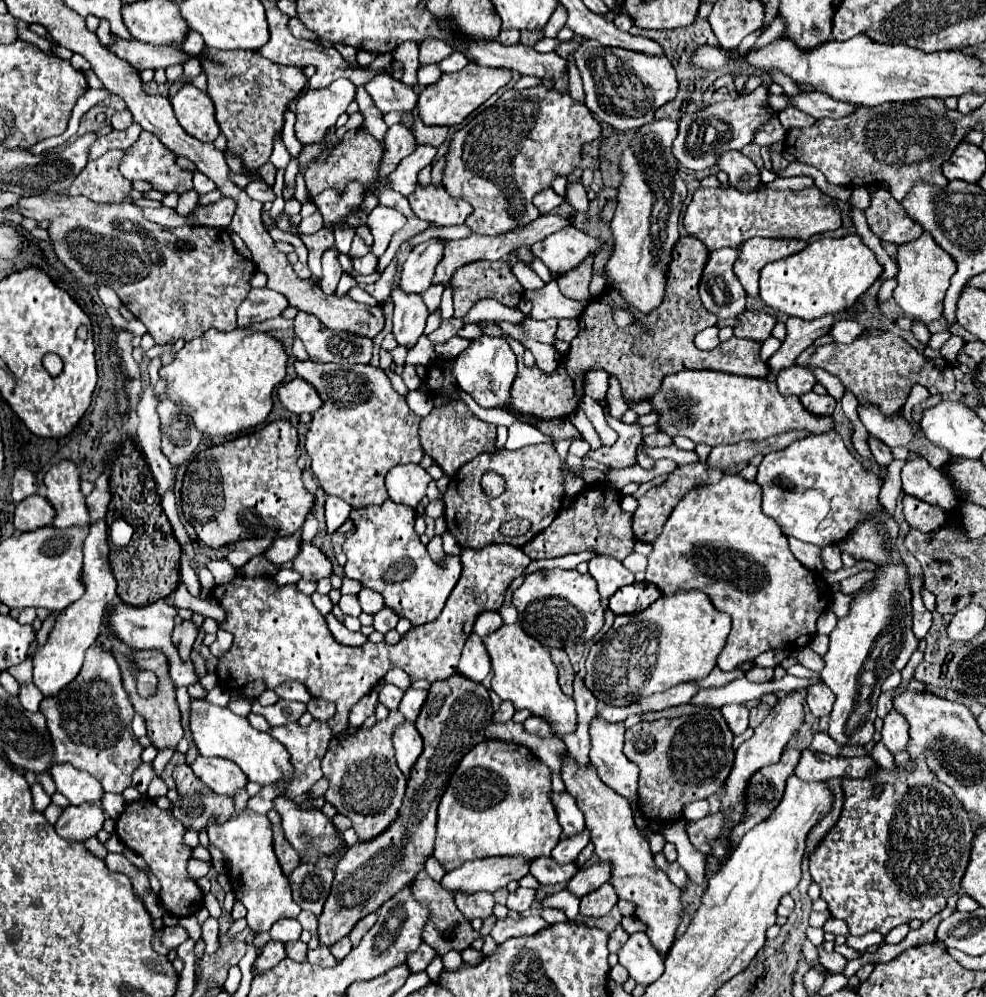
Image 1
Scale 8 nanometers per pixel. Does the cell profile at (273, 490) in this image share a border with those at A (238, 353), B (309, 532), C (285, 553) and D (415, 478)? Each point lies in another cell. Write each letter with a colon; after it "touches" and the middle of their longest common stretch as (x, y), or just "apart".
A: touches (231, 439)
B: touches (304, 521)
C: touches (286, 536)
D: apart

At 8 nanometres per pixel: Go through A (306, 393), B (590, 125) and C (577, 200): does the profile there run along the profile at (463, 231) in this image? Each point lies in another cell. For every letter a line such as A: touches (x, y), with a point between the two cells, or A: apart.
A: apart
B: touches (468, 227)
C: apart

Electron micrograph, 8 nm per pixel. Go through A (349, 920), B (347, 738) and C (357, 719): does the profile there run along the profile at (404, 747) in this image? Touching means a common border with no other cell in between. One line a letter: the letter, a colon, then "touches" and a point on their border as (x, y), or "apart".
A: touches (422, 749)
B: touches (395, 752)
C: apart

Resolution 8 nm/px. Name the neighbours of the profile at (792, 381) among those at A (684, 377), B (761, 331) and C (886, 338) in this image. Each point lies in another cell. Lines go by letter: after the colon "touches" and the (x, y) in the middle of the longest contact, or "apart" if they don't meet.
A: touches (782, 393)
B: apart
C: touches (801, 365)

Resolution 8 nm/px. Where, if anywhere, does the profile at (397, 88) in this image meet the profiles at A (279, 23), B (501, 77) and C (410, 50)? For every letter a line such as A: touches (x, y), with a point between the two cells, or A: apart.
A: touches (369, 78)
B: touches (417, 99)
C: touches (408, 84)

